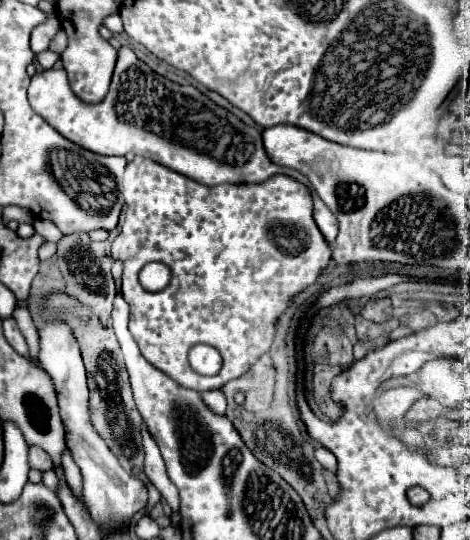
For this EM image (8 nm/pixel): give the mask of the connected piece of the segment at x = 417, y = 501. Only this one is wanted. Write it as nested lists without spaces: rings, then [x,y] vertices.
[[[419,486],[412,487],[408,490],[408,499],[413,505],[424,505],[429,498],[428,492]]]

